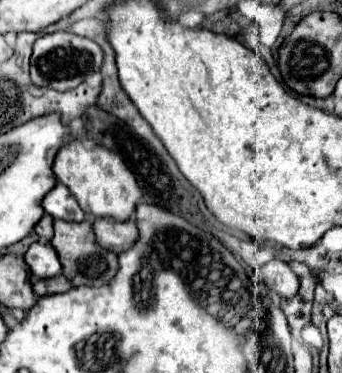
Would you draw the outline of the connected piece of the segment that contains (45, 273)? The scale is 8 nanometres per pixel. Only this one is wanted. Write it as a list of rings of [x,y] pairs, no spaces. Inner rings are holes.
[[[32,243],[26,253],[26,263],[28,263],[32,275],[38,279],[50,279],[50,277],[56,277],[62,273],[62,265],[50,243],[46,243],[46,245]]]

